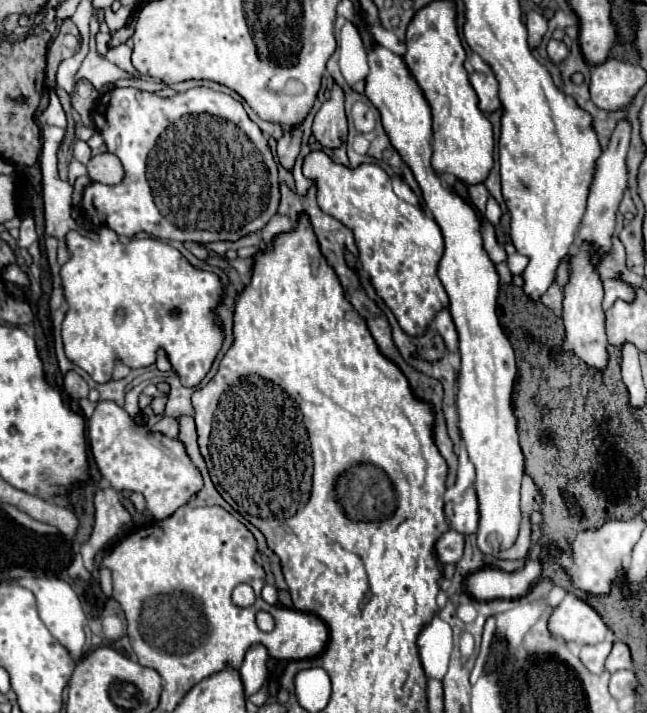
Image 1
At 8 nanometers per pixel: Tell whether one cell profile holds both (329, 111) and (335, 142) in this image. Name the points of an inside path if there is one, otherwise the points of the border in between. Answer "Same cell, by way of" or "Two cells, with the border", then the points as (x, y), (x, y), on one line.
Same cell, by way of (333, 133)

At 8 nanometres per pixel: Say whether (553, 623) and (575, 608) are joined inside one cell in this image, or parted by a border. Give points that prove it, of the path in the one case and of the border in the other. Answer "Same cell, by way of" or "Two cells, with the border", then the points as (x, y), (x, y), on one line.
Same cell, by way of (568, 624)

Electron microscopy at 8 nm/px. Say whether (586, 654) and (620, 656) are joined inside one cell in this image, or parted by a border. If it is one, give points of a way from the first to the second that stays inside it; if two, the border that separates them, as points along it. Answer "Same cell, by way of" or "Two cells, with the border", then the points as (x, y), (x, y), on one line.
Two cells, with the border (605, 671), (606, 658), (608, 657), (608, 654), (610, 654), (611, 652), (611, 647), (613, 646), (614, 639)

